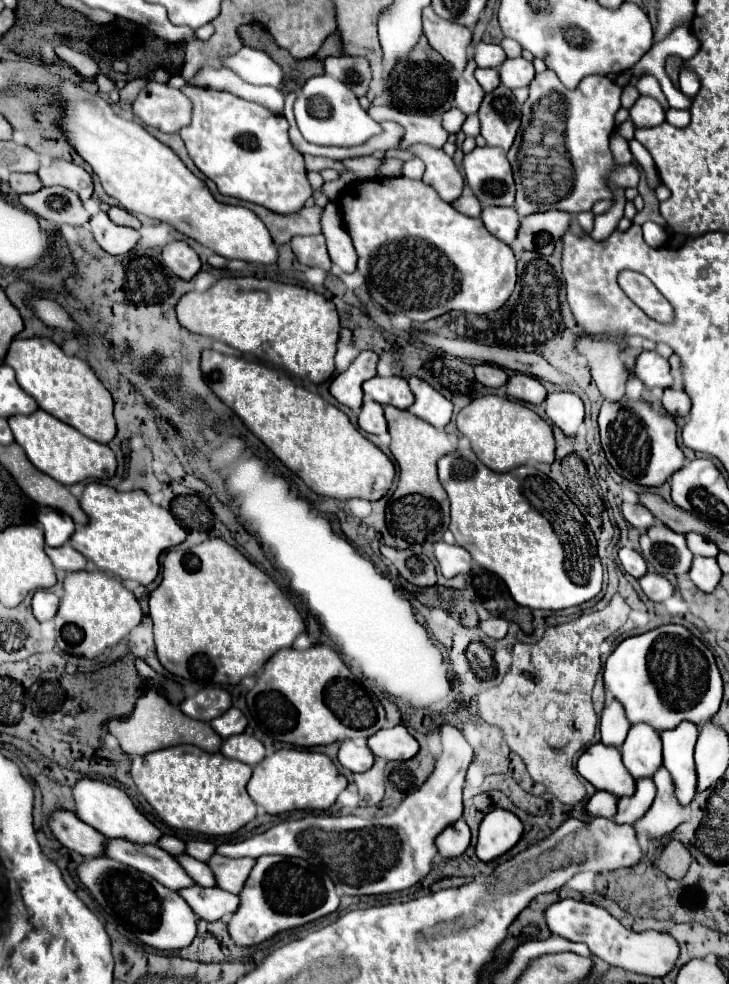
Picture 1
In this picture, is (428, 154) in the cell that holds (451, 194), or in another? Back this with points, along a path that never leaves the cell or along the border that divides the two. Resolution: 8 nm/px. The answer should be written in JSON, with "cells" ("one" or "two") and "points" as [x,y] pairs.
{"cells":"one","points":[[442,168]]}

